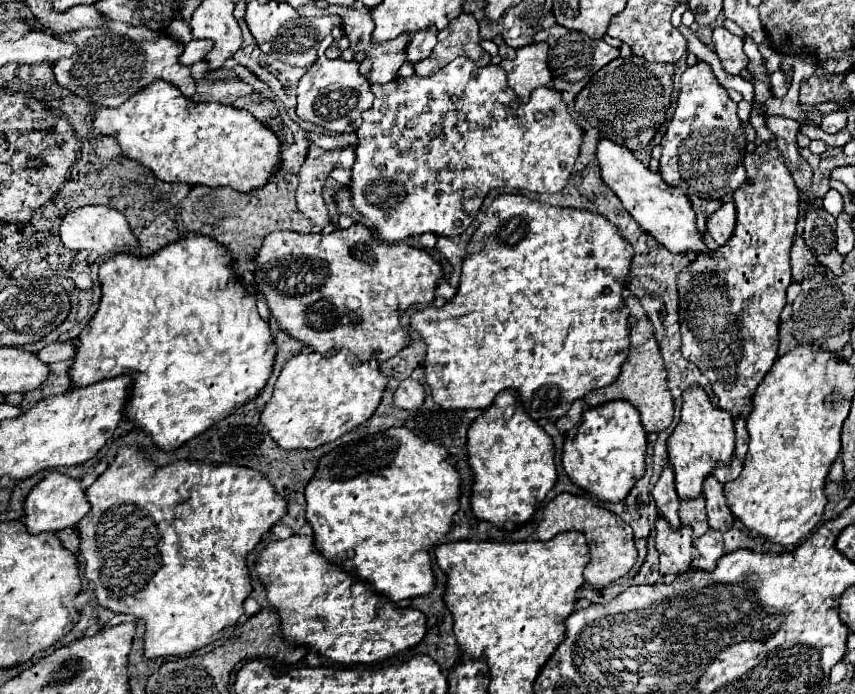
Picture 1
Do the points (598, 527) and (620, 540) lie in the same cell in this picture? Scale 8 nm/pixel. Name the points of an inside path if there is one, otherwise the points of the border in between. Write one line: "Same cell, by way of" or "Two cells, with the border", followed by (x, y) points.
Same cell, by way of (610, 536)

